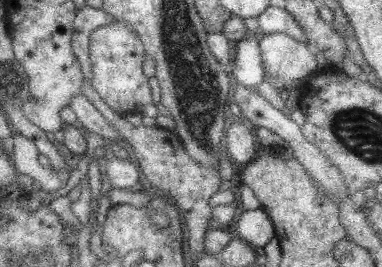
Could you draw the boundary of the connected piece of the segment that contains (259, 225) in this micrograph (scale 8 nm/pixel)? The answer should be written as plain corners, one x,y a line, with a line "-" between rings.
262,208
238,211
230,228
252,246
264,248
266,244
274,242
275,230
271,218

